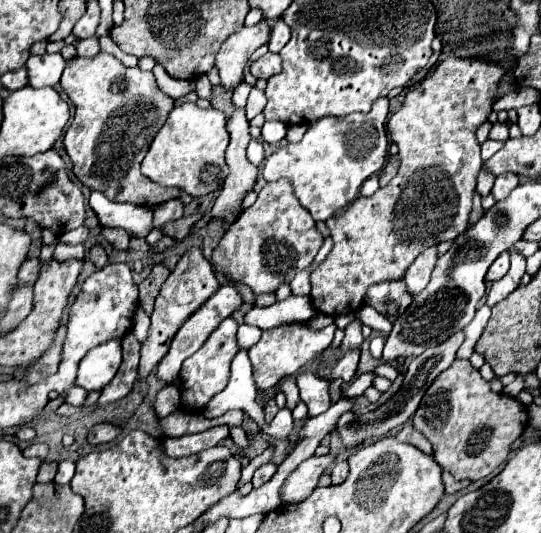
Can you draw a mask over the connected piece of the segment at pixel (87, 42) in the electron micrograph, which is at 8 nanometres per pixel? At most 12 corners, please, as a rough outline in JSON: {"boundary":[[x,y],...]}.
{"boundary":[[97,36],[77,42],[75,56],[91,58],[99,50]]}

